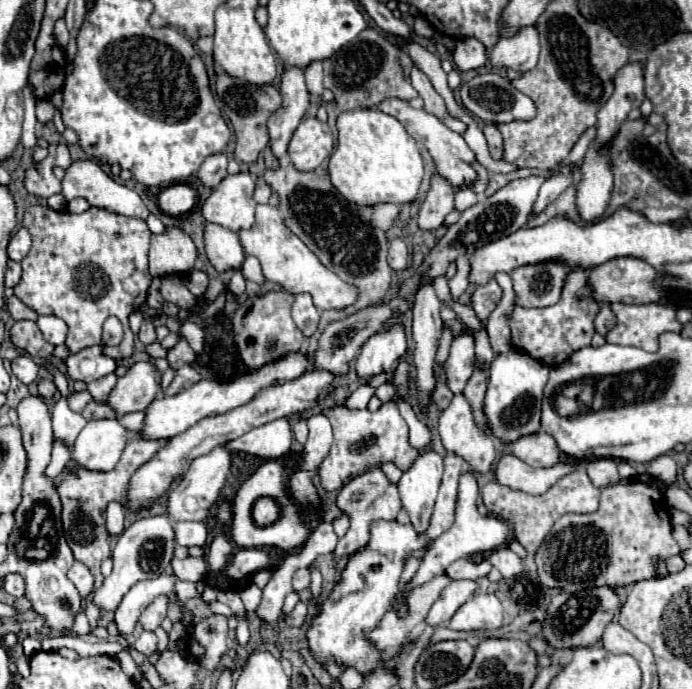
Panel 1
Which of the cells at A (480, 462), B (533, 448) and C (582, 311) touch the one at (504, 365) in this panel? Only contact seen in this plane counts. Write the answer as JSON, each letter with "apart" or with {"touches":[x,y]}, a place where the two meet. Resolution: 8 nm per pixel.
{"A":{"touches":[492,435]},"B":{"touches":[522,437]},"C":{"touches":[531,357]}}

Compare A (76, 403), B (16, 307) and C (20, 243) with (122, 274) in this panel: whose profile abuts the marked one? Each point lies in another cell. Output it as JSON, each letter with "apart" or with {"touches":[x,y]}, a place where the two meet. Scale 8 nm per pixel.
{"A":"apart","B":{"touches":[26,305]},"C":{"touches":[31,241]}}

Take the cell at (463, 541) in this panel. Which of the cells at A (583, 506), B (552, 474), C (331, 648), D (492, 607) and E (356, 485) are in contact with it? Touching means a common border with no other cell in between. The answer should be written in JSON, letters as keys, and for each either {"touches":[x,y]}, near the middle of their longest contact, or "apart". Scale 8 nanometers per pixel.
{"A":{"touches":[504,521]},"B":"apart","C":{"touches":[454,510]},"D":"apart","E":"apart"}

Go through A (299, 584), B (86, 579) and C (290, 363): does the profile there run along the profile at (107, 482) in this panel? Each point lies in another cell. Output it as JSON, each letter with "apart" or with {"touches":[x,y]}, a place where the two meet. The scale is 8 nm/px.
{"A":"apart","B":{"touches":[86,567]},"C":{"touches":[148,438]}}

